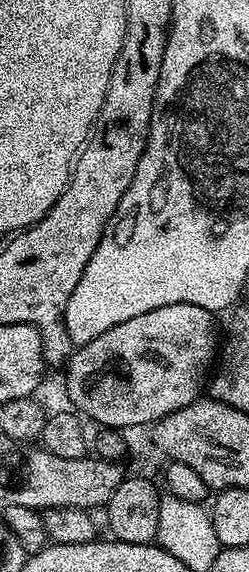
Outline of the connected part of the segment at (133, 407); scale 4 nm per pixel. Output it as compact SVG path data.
M163 305L159 309L139 313L139 317L131 317L131 321L123 321L115 325L115 329L107 329L107 333L99 333L95 341L80 344L63 371L72 406L86 420L94 419L101 423L97 425L102 428L126 429L141 427L144 423L152 424L191 405L196 399L202 398L201 386L204 383L206 386L207 376L215 363L215 348L219 339L213 336L213 319L214 312L199 305Z

